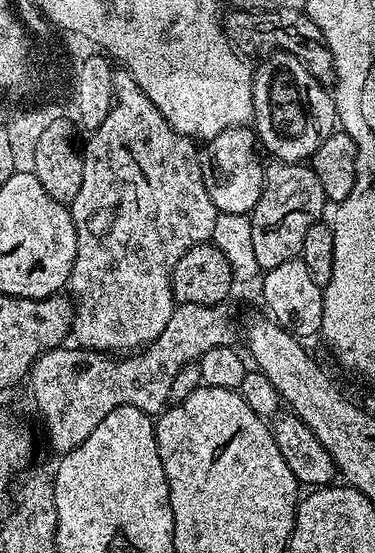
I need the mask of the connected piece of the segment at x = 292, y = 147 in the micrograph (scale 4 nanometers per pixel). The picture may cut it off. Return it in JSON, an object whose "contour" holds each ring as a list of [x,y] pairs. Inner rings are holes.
{"contour":[[[277,56],[264,68],[252,73],[251,124],[265,154],[272,153],[268,155],[277,161],[304,163],[314,156],[320,144],[337,128],[336,103],[326,85],[315,78],[311,71],[301,69],[292,57]]]}

